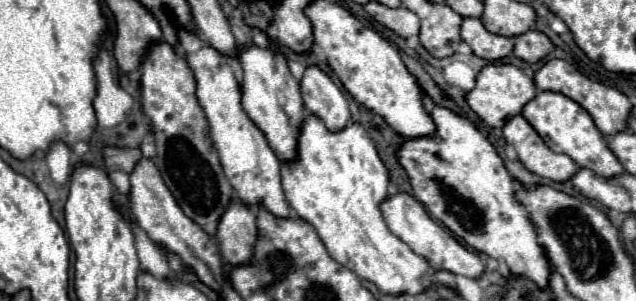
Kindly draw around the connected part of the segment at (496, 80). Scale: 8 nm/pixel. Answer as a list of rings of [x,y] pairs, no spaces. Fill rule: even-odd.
[[[486,65],[476,79],[476,87],[474,91],[470,91],[466,95],[468,105],[472,107],[472,111],[490,127],[504,127],[504,123],[514,117],[520,115],[524,105],[534,99],[536,95],[536,85],[534,81],[524,75],[522,69],[514,67],[514,65]]]

